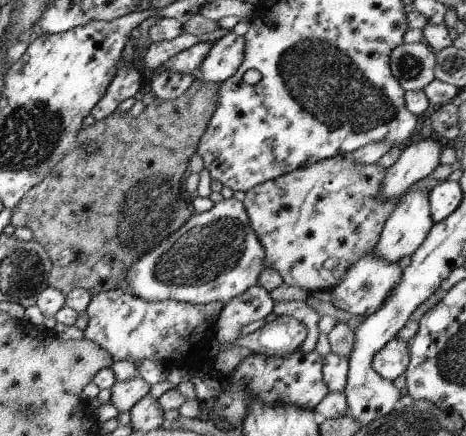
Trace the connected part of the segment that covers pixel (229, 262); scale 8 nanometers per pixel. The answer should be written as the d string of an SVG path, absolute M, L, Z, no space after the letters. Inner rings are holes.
M233 198L222 199L205 213L193 212L179 229L133 262L116 289L121 289L144 302L170 299L202 306L213 302L224 304L256 284L258 275L264 268L262 261L263 250L249 227L243 203Z

